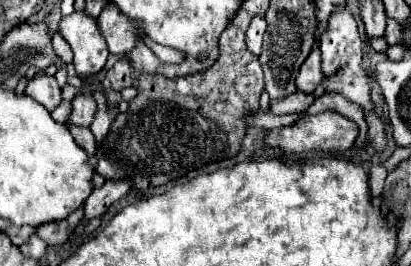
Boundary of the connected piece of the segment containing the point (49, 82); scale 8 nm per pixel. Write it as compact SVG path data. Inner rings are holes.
M34 75L32 79L28 79L24 93L42 103L48 111L52 111L60 103L60 87L56 85L56 79L48 75Z

